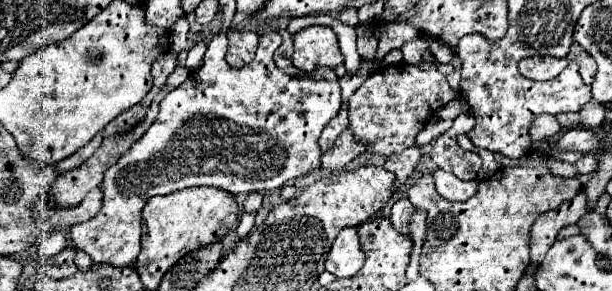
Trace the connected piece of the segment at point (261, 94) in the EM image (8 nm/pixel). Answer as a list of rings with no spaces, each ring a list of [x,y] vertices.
[[[277,31],[261,35],[255,59],[241,69],[231,69],[225,61],[227,47],[223,47],[223,35],[215,35],[205,51],[203,65],[161,101],[159,115],[153,125],[113,167],[107,169],[101,183],[101,211],[85,223],[71,225],[69,243],[87,253],[95,263],[127,267],[135,263],[141,251],[141,209],[151,197],[201,185],[221,187],[233,195],[265,195],[283,187],[291,179],[319,169],[323,153],[317,141],[323,127],[339,113],[341,89],[337,81],[313,81],[307,73],[283,73],[273,61],[273,53],[281,41],[283,39]]]

